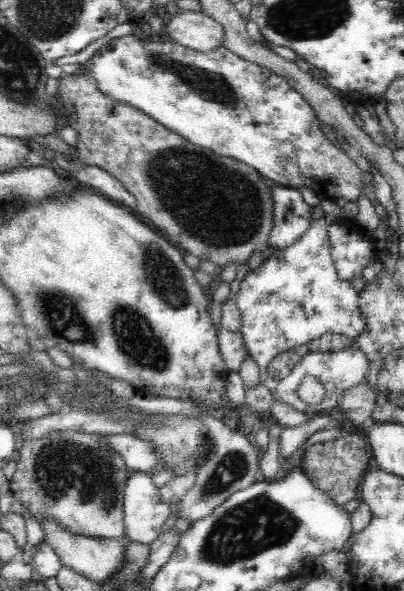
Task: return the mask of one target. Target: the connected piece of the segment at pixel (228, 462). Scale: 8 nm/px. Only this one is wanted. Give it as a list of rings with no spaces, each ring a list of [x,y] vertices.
[[[134,395],[124,401],[134,406],[136,410],[146,412],[146,414],[186,414],[200,418],[208,426],[208,434],[210,434],[213,445],[204,465],[199,468],[196,474],[195,484],[171,508],[171,516],[175,516],[175,520],[185,519],[189,521],[189,524],[194,523],[197,519],[210,515],[215,507],[223,504],[229,498],[230,494],[247,488],[258,479],[259,467],[255,464],[256,457],[259,459],[260,455],[258,448],[249,443],[249,440],[239,431],[229,429],[217,414],[211,413],[203,407],[191,403],[191,401],[169,400],[169,398],[153,395]]]

